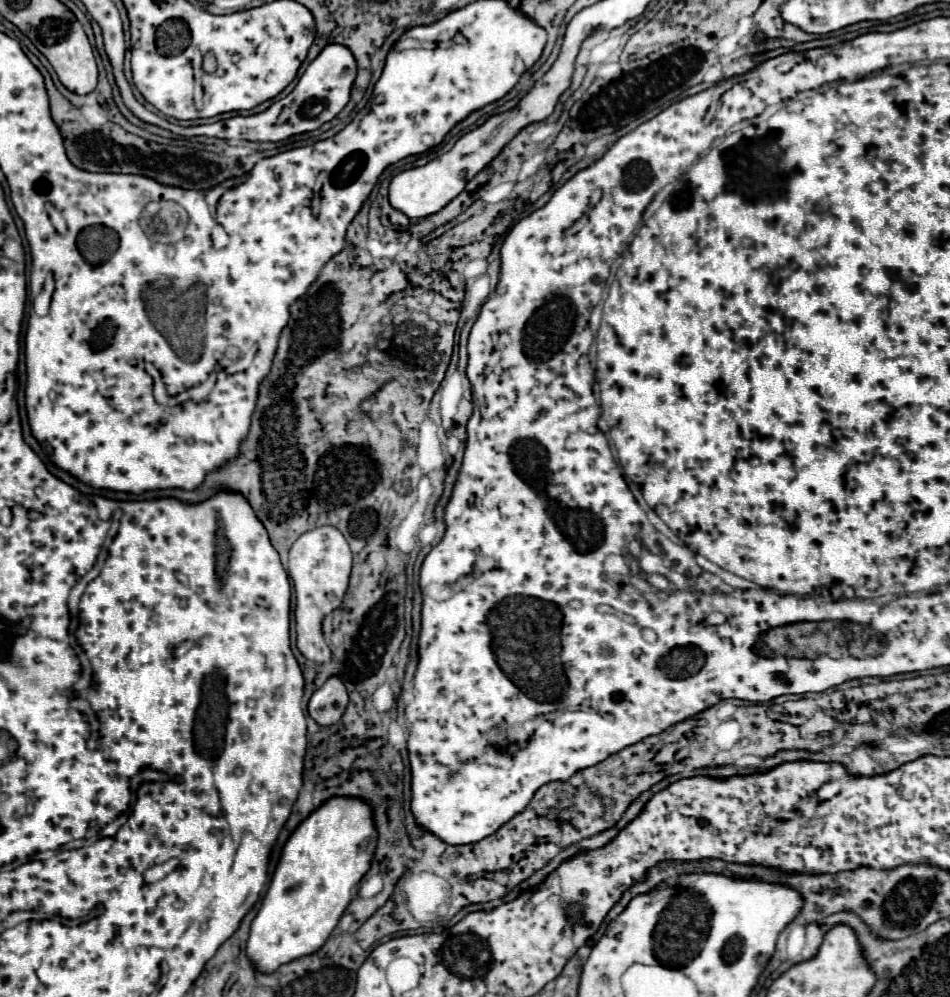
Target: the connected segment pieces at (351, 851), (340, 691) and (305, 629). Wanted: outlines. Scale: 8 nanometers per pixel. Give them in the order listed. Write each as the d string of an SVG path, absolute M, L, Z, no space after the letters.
M333 796L325 800L297 826L283 848L281 860L271 878L271 886L261 902L261 910L251 924L247 956L253 960L257 970L275 972L281 964L313 954L325 944L341 914L353 900L355 886L369 872L373 848L377 848L377 828L373 828L373 812L369 812L369 804L365 804L365 800L353 800L353 796Z
M331 676L309 700L309 716L319 726L331 726L337 724L347 708L349 694L345 692L345 684L337 680L337 676Z
M321 526L305 532L289 550L289 574L293 578L297 598L297 648L307 660L324 664L331 659L332 652L323 640L323 616L341 604L351 574L351 550L347 540L333 526Z

